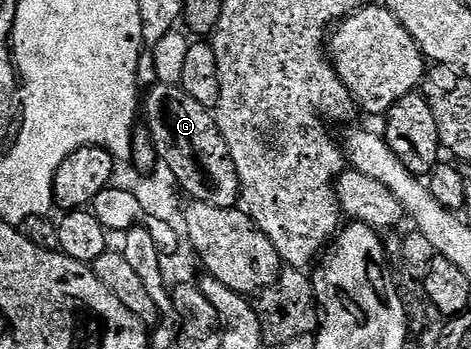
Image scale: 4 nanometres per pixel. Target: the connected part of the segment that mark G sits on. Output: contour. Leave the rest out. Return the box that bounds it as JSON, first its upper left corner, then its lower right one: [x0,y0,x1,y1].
[142,83,241,209]

